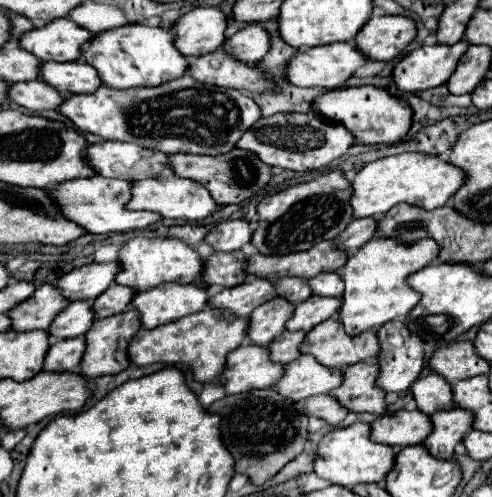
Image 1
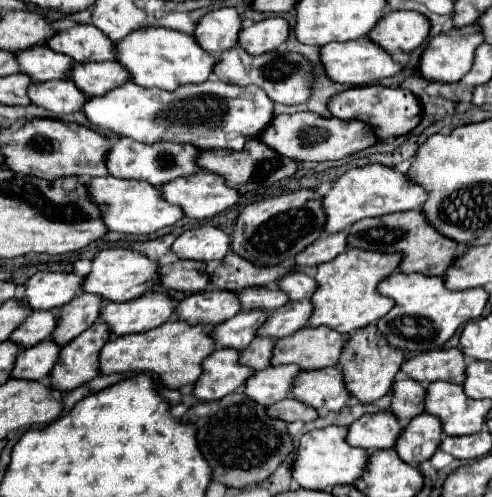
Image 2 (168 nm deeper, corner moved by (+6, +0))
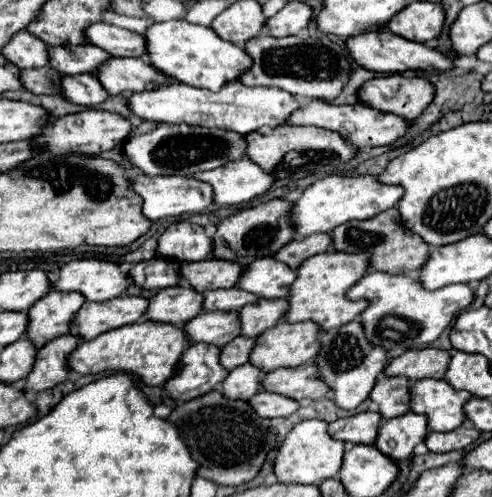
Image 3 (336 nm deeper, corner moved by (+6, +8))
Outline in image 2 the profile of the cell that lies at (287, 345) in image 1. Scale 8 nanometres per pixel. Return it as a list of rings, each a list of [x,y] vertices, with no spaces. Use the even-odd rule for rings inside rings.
[[[255,338],[243,352],[241,352],[241,364],[253,368],[253,370],[263,370],[271,366],[271,356],[275,348],[277,338]]]

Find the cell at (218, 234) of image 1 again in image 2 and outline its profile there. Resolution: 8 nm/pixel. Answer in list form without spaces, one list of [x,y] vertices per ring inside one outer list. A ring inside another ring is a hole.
[[[201,226],[185,230],[175,242],[173,252],[179,258],[189,260],[201,260],[201,262],[213,262],[223,260],[229,252],[229,240],[231,236],[215,226]]]

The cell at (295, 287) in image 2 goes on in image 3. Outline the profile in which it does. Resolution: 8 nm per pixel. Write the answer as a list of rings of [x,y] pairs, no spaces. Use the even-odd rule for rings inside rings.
[[[261,258],[243,268],[237,288],[259,298],[285,298],[293,280],[295,270],[291,270],[287,264],[281,264],[275,258]]]

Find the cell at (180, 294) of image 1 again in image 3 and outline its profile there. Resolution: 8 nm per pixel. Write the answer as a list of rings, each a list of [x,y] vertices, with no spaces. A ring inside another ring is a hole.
[[[121,294],[101,304],[87,302],[73,316],[71,330],[81,340],[93,340],[105,330],[113,330],[113,328],[141,320],[143,312],[147,310],[147,304],[149,302],[145,298],[127,296],[127,294]]]

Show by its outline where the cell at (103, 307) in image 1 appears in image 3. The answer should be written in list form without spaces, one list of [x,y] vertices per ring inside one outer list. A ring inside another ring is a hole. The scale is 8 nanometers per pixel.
[[[47,292],[37,300],[29,312],[29,328],[25,328],[27,338],[35,348],[45,346],[49,340],[59,338],[69,332],[71,318],[83,306],[85,298],[77,292]]]

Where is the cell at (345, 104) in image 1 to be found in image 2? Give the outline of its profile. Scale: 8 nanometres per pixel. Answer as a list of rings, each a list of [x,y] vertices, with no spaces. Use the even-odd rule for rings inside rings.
[[[381,84],[355,86],[349,90],[343,90],[339,96],[333,96],[333,100],[329,100],[329,114],[341,120],[361,120],[369,124],[377,140],[409,134],[421,122],[421,106],[417,96],[413,96],[409,90],[385,88]]]

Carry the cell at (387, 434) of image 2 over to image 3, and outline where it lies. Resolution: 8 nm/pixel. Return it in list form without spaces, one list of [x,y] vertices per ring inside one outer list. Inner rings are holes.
[[[357,412],[329,424],[329,436],[351,444],[373,444],[381,416],[377,412]]]

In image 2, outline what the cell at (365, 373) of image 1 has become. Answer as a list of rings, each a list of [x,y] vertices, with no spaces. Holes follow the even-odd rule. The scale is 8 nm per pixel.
[[[321,368],[321,370],[303,370],[295,382],[293,396],[319,412],[343,410],[353,396],[345,388],[345,380],[341,380],[341,368]]]

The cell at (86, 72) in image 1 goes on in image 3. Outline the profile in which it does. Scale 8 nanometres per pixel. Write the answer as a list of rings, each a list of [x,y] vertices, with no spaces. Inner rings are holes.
[[[113,58],[99,70],[103,88],[117,96],[121,92],[141,92],[141,88],[155,88],[157,84],[171,84],[169,76],[161,76],[157,68],[143,58]]]

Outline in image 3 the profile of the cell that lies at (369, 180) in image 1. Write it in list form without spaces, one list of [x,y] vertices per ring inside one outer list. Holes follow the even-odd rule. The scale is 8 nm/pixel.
[[[325,176],[311,186],[307,186],[301,194],[301,198],[293,204],[289,212],[289,222],[297,236],[309,236],[317,232],[331,234],[337,226],[349,222],[349,220],[367,220],[377,216],[379,212],[385,212],[403,196],[401,186],[385,186],[377,184],[371,176]]]

